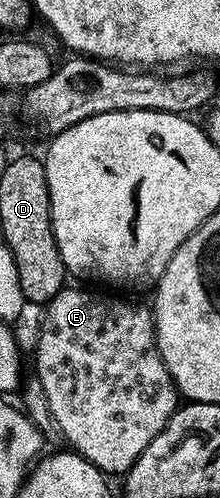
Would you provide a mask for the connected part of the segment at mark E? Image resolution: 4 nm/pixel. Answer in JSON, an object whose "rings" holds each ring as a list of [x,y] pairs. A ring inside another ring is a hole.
{"rings":[[[73,285],[67,286],[56,298],[45,304],[42,317],[42,335],[38,339],[38,345],[33,352],[34,367],[38,370],[36,381],[44,389],[44,397],[48,401],[48,409],[54,418],[54,427],[62,430],[62,435],[67,439],[69,446],[79,455],[83,455],[92,465],[96,465],[107,476],[125,476],[131,465],[148,449],[152,437],[168,425],[174,411],[180,406],[178,388],[175,387],[168,369],[158,352],[156,337],[154,336],[154,317],[149,306],[141,307],[138,303],[129,303],[126,299],[109,299],[106,295],[93,295],[90,291],[77,291]]]}

